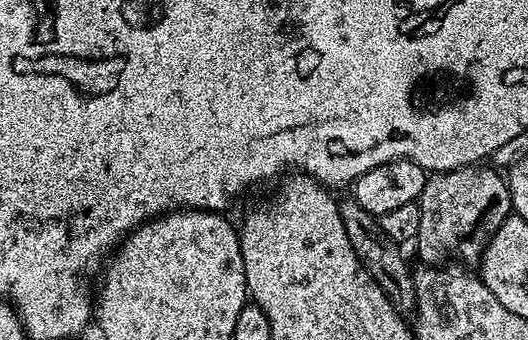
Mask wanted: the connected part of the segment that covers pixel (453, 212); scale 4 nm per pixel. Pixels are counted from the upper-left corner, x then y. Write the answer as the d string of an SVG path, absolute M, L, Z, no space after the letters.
M471 165L468 167L457 167L451 171L439 171L431 174L424 185L424 193L420 193L417 205L420 209L420 229L416 246L418 255L426 263L438 263L446 255L446 247L450 251L459 251L466 259L477 260L482 254L482 248L486 245L487 236L470 235L479 227L485 233L493 233L504 225L504 221L512 214L510 206L510 185L505 178L502 179L497 170L486 165Z

